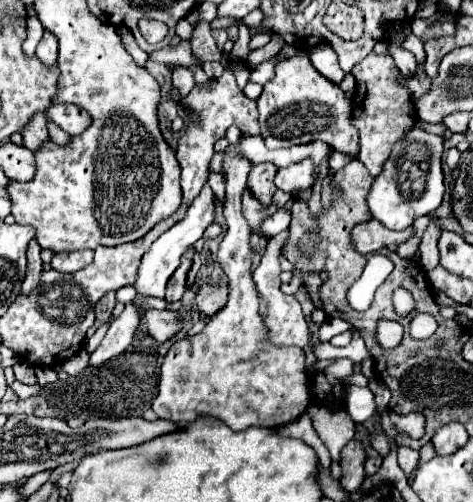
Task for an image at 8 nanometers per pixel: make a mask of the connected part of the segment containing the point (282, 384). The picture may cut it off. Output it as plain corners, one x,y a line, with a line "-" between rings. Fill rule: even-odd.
230,145
224,163
226,231
218,249
218,261
230,279
228,301
210,317
198,335
172,343
162,363
158,397
154,399
152,409
160,419
182,425
194,421
198,415
212,415
230,429
242,431
250,425
282,427
298,419
310,405
310,381
302,349
266,343
266,329
258,313
260,297
250,271
250,227
240,207
240,197
252,165
246,159
234,157
236,153
238,149
-
254,351
260,351
256,359
252,359

